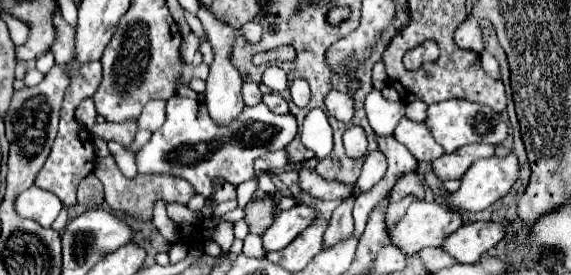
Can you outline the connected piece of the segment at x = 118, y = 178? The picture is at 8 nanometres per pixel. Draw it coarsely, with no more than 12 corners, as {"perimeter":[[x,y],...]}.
{"perimeter":[[112,158],[96,162],[114,212],[150,218],[156,200],[186,204],[196,193],[176,176],[128,180]]}

